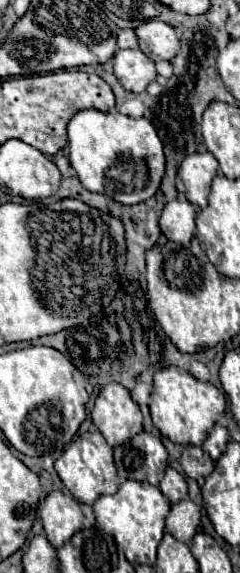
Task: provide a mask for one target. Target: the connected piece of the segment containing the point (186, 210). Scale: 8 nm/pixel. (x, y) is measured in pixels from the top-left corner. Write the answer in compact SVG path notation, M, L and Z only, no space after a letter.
M178 196L176 200L168 202L160 216L160 228L168 240L188 246L188 242L192 240L192 236L196 232L194 206L184 196Z

